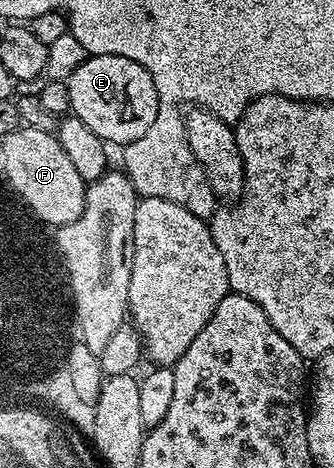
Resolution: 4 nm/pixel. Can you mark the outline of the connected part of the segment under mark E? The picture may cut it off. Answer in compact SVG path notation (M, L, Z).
M95 54L83 57L83 62L71 72L70 78L65 79L70 101L69 113L73 117L84 120L96 136L100 136L107 144L119 142L125 144L132 140L140 140L148 128L152 128L152 120L158 115L158 93L156 84L152 84L152 76L136 60L128 60L124 56L112 56L111 54Z

